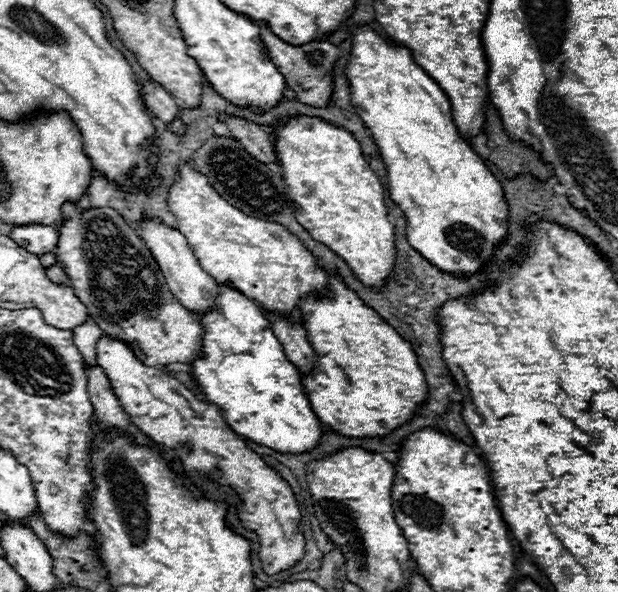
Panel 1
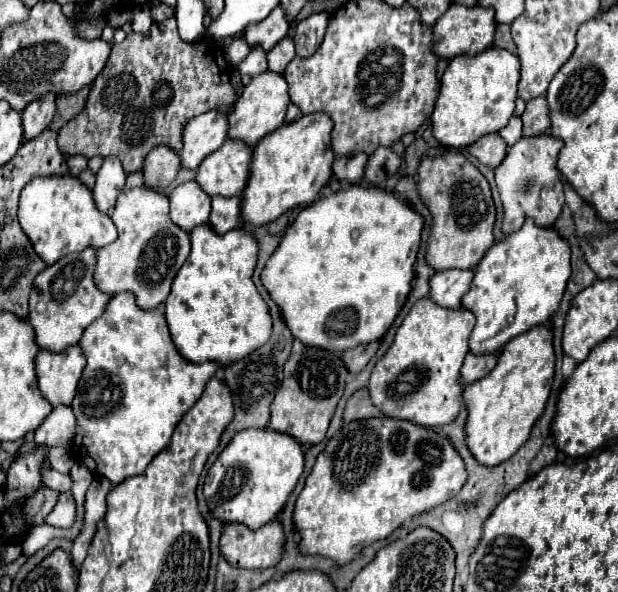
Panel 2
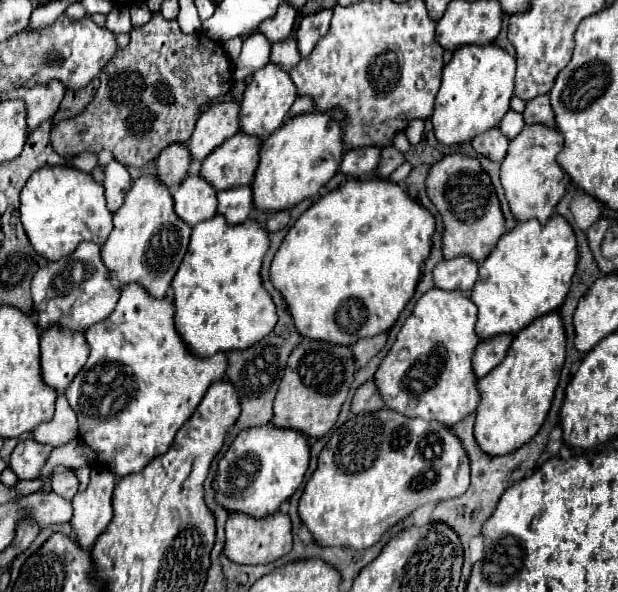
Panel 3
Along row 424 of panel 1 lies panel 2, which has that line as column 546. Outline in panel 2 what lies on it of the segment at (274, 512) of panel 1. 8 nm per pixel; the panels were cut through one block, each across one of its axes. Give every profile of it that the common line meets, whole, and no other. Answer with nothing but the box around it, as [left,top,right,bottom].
[496,134,564,234]

